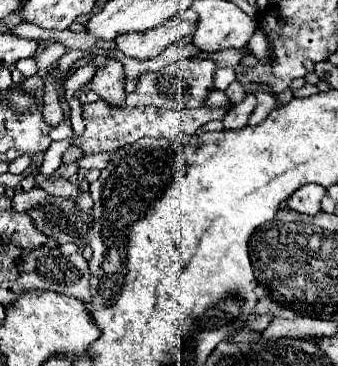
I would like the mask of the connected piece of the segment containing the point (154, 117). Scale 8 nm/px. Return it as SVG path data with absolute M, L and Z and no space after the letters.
M99 99L97 103L83 107L83 119L87 123L85 133L77 137L73 143L83 149L83 153L113 153L119 147L125 147L129 143L135 143L143 137L165 137L169 141L177 141L181 135L193 135L197 133L205 123L223 119L225 113L229 113L231 107L199 107L199 109L157 109L157 107L139 107L129 109L127 105L115 107L107 105L107 101Z

